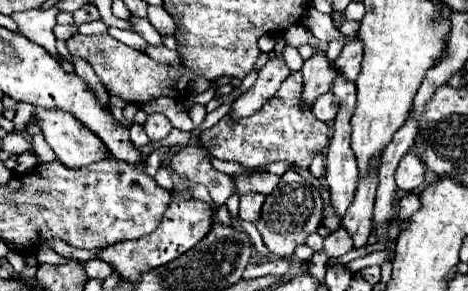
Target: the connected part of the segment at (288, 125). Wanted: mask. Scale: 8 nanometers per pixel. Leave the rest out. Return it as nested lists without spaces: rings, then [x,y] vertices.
[[[291,73],[281,83],[275,97],[259,109],[259,113],[237,123],[229,115],[225,115],[217,125],[201,133],[201,143],[211,149],[213,157],[223,161],[237,161],[251,169],[267,165],[271,161],[291,161],[299,167],[309,167],[313,157],[321,153],[325,145],[329,145],[329,127],[311,113],[301,111],[301,85],[301,73]]]

